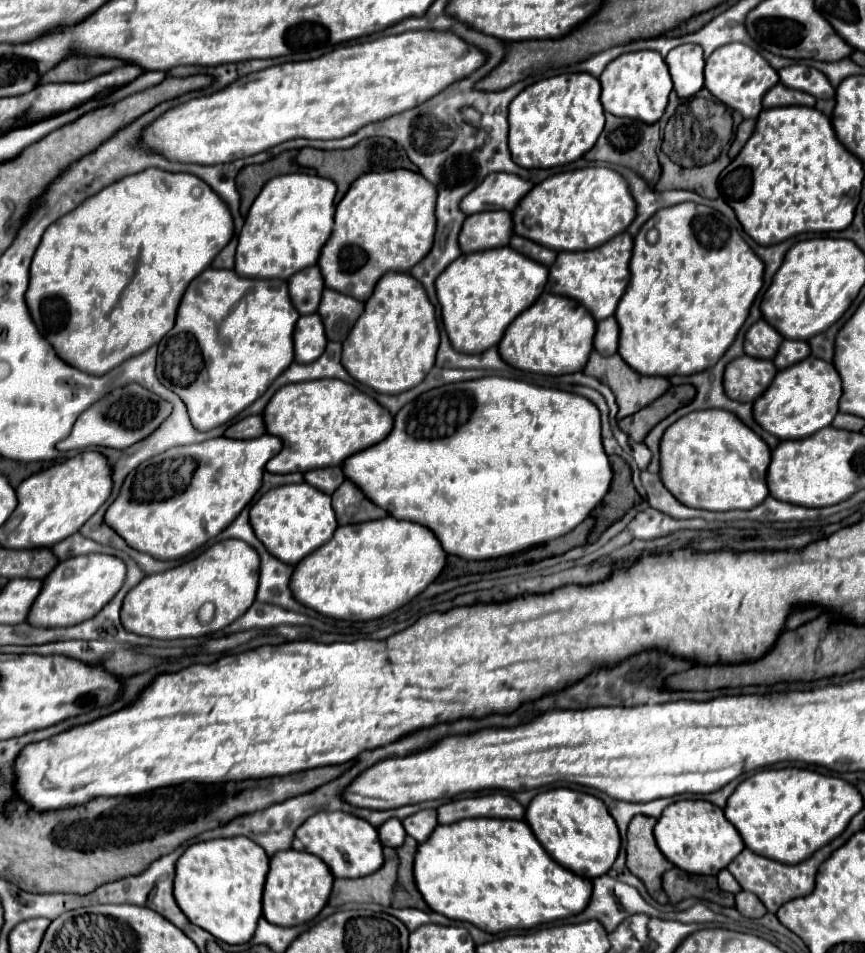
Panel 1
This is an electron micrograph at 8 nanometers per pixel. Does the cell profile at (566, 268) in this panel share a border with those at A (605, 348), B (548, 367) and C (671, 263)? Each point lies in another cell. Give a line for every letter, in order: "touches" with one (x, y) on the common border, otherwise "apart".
A: touches (605, 317)
B: touches (576, 301)
C: touches (628, 278)

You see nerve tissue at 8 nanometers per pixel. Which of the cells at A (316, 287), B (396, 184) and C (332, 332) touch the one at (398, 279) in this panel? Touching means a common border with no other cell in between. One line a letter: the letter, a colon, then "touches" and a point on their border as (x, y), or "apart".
A: apart
B: touches (381, 277)
C: touches (354, 323)

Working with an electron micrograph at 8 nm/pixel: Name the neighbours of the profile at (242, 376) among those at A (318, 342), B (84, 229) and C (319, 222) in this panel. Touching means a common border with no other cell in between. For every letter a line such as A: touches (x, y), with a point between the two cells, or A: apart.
A: touches (292, 338)
B: touches (180, 302)
C: touches (258, 278)

